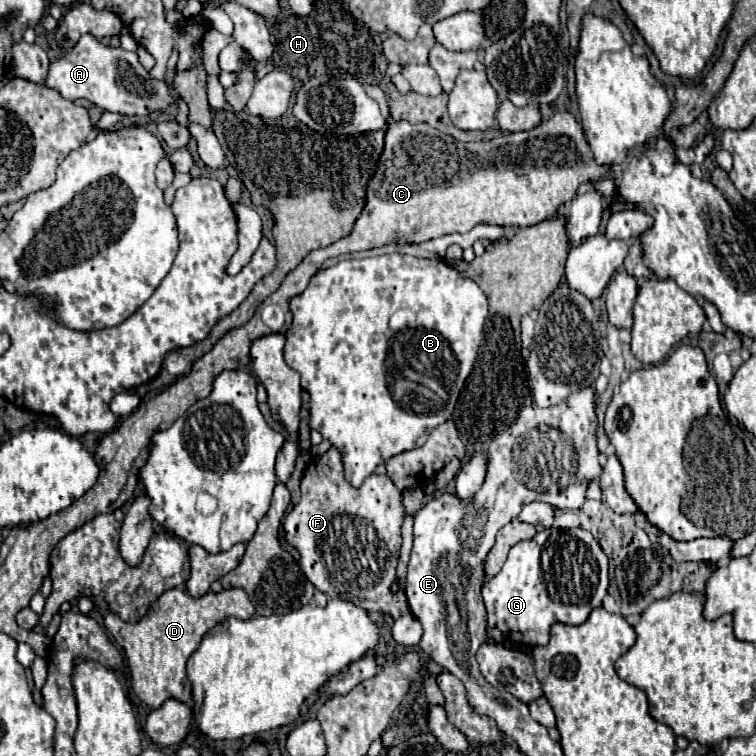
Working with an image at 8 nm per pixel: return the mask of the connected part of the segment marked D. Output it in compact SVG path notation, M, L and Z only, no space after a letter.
M171 588L163 592L157 598L157 602L151 604L149 612L133 626L123 622L117 614L107 614L105 628L113 634L115 642L121 644L125 650L135 694L149 708L159 708L169 698L179 702L189 702L191 684L185 674L185 664L187 664L187 658L197 650L201 638L221 620L229 616L249 620L253 612L255 608L249 602L245 590L241 588L207 592L201 598L191 598L181 588Z

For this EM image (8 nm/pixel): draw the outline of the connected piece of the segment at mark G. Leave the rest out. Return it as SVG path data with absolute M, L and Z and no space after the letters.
M547 528L531 540L515 544L501 572L483 584L489 628L499 626L513 642L543 646L549 642L549 628L555 622L583 624L591 610L601 606L607 592L607 562L595 536L583 528Z

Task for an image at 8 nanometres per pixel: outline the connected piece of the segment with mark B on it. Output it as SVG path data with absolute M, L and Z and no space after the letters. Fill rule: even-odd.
M381 254L381 256L339 260L335 266L319 270L317 274L313 274L309 286L301 294L291 298L291 314L293 314L293 322L285 332L285 348L283 348L285 362L301 374L301 386L311 394L311 428L321 432L321 436L341 452L343 464L345 464L345 478L351 486L359 488L363 480L369 474L373 474L381 462L389 460L395 454L421 446L433 428L437 428L439 424L451 418L459 392L475 364L475 358L483 340L483 326L487 318L487 296L473 280L459 276L459 272L453 266L445 264L443 260L427 260L427 258L401 256L401 254ZM401 310L407 312L407 316L411 318L403 318L399 324L399 330L395 330L391 328L391 320Z

